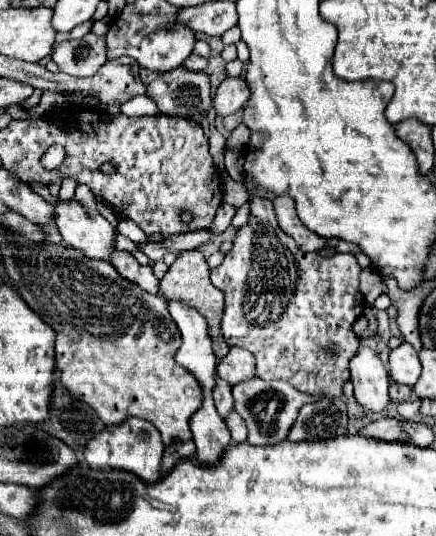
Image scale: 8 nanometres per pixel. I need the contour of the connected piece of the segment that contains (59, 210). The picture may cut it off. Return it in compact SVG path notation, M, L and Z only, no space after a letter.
M79 200L53 204L55 226L67 246L81 250L89 258L109 260L113 248L113 228L97 212L79 204Z

